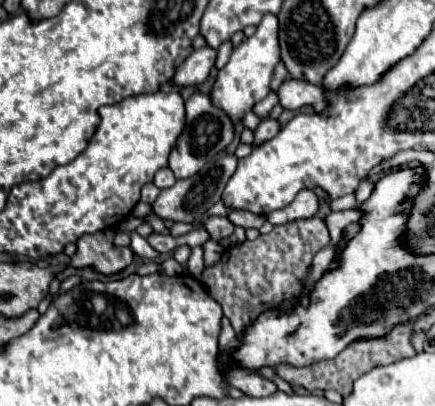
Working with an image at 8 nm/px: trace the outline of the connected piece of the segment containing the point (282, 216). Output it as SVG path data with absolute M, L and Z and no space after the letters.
M302 189L302 193L298 193L290 205L270 213L268 221L272 225L282 225L296 219L308 219L308 217L314 217L314 213L318 211L318 205L320 203L318 203L316 193L312 189Z

